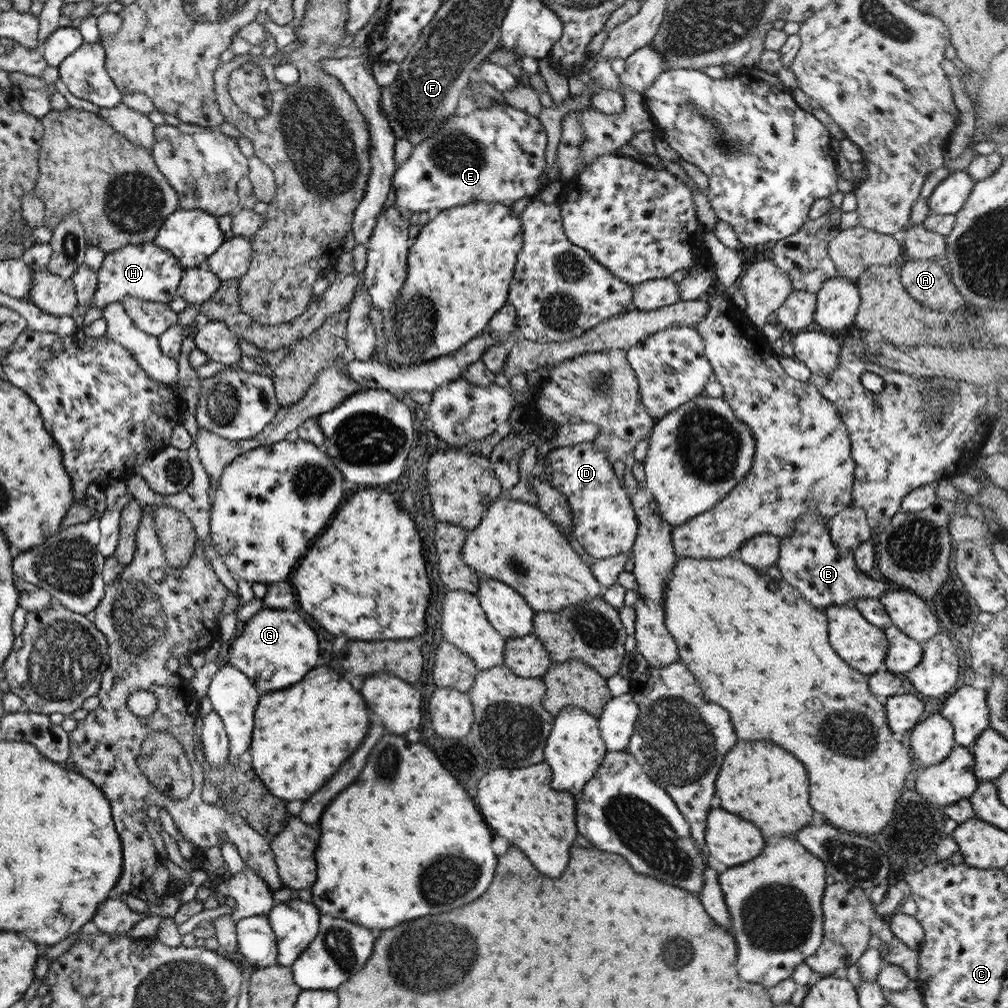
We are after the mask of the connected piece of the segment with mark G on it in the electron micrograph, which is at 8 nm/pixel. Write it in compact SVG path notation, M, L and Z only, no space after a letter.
M259 609L238 627L236 639L230 645L227 665L242 672L259 696L299 682L317 662L317 636L291 609Z

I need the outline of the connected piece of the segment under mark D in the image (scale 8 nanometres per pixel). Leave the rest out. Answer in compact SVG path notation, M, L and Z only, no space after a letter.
M593 438L579 444L550 449L542 462L546 480L568 502L573 536L589 556L601 560L627 553L635 542L638 522L619 479L613 475L612 464L605 460L604 450Z

